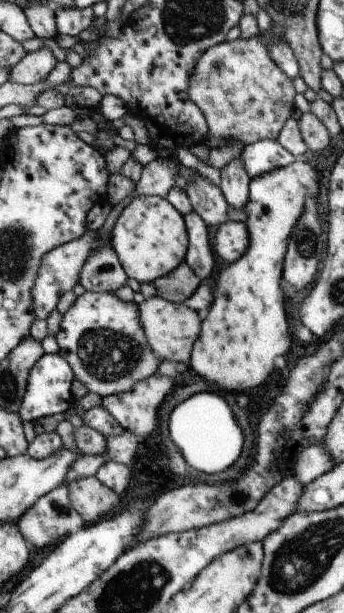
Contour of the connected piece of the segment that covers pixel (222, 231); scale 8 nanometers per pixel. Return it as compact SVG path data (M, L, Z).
M226 220L213 234L211 249L214 257L220 257L227 263L237 261L247 249L247 231L245 225L237 221Z

